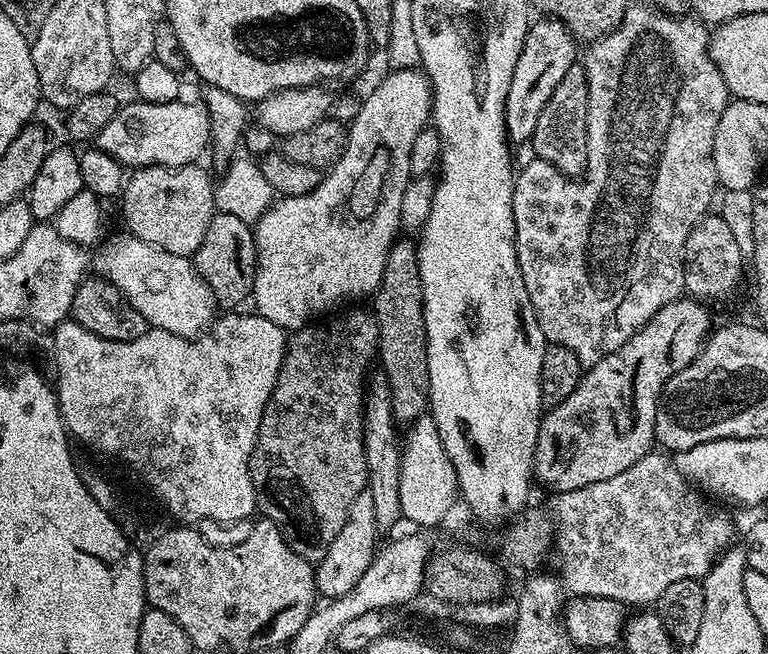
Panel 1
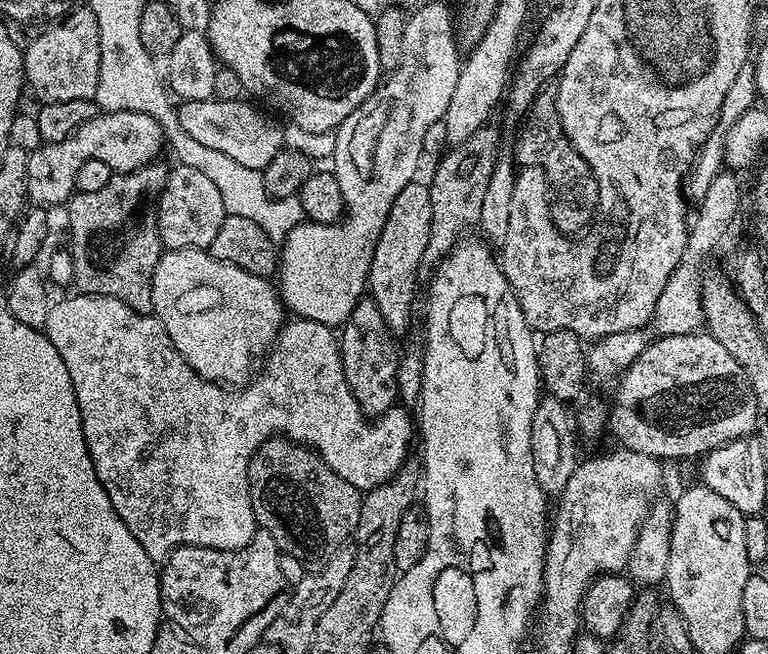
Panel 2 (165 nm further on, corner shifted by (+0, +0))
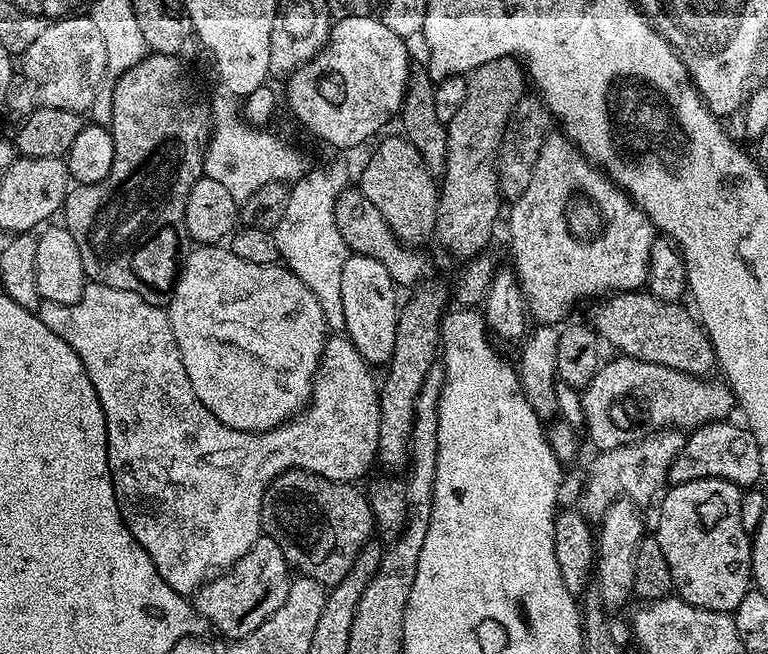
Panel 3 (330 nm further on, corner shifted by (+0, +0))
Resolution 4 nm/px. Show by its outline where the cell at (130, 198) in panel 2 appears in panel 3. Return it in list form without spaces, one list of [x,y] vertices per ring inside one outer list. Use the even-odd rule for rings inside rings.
[[[149,54],[144,57],[138,66],[126,70],[122,75],[115,77],[114,86],[111,85],[112,93],[112,122],[110,131],[112,141],[114,141],[114,162],[110,166],[110,174],[102,178],[102,182],[93,184],[76,184],[69,187],[68,194],[64,198],[62,205],[62,224],[68,228],[70,234],[74,236],[74,241],[78,244],[78,251],[82,258],[84,275],[91,283],[110,286],[114,290],[130,290],[131,292],[143,293],[144,284],[131,272],[130,263],[127,257],[128,251],[135,247],[142,239],[147,239],[148,232],[156,232],[164,220],[172,220],[172,216],[184,216],[186,198],[194,186],[194,182],[204,175],[204,154],[206,151],[206,141],[210,135],[210,124],[208,128],[208,116],[204,113],[202,105],[196,101],[196,96],[192,93],[192,84],[188,81],[188,76],[184,73],[184,68],[179,64],[176,56],[161,56],[159,54]]]

